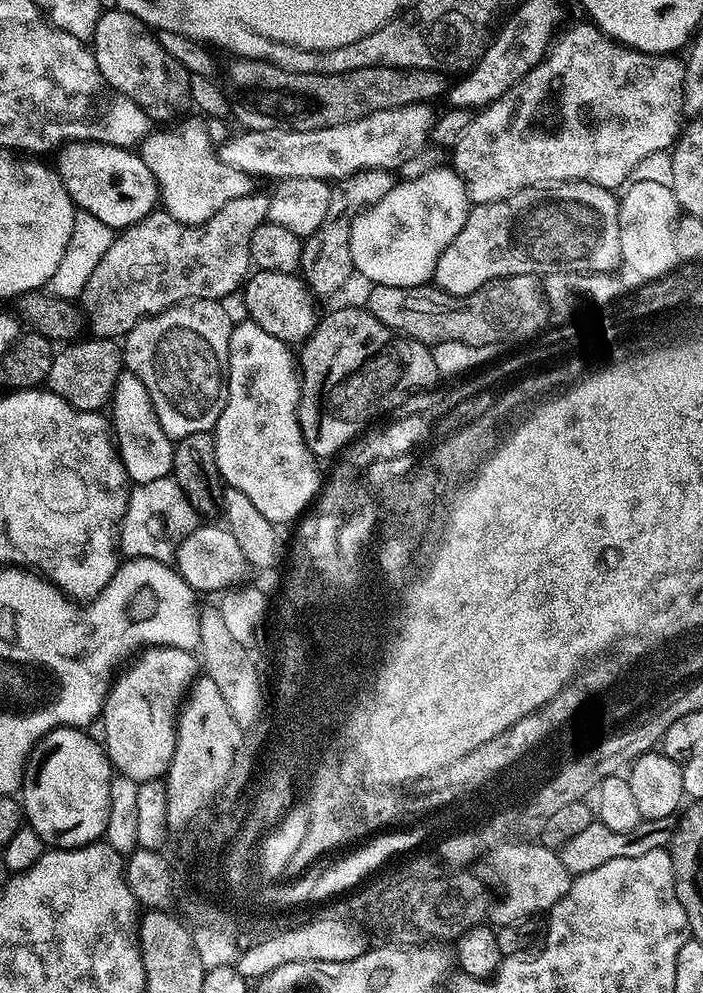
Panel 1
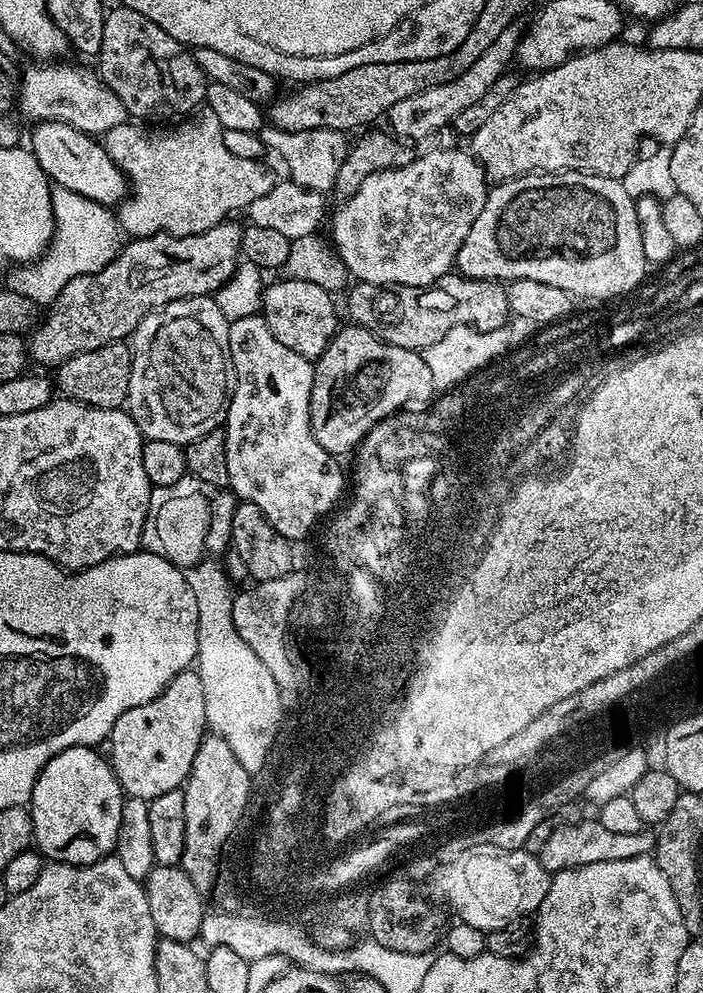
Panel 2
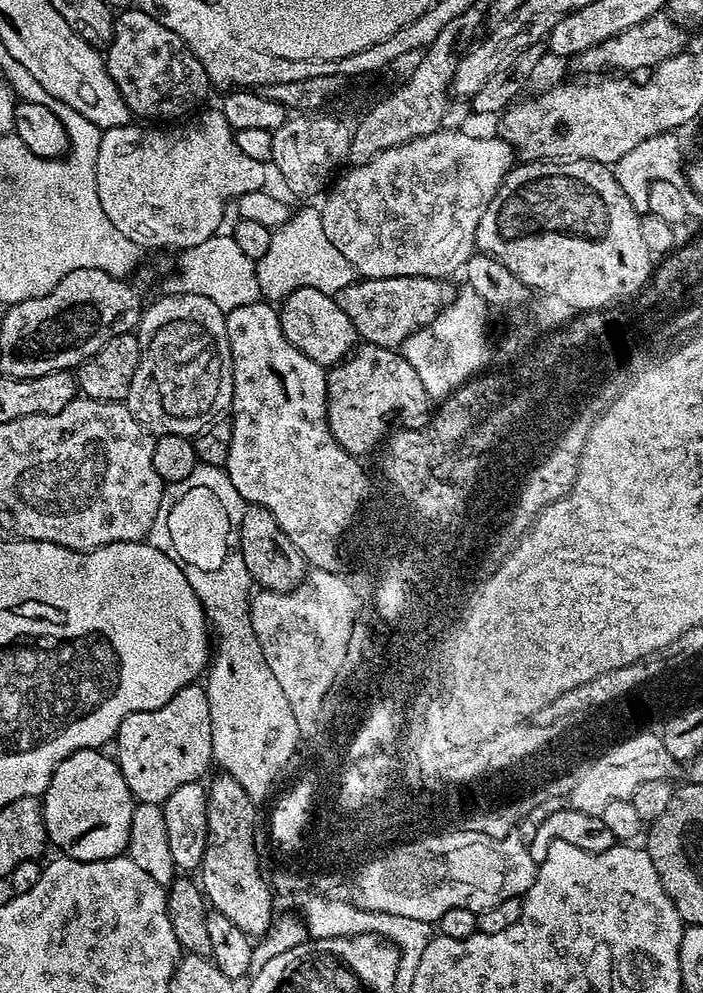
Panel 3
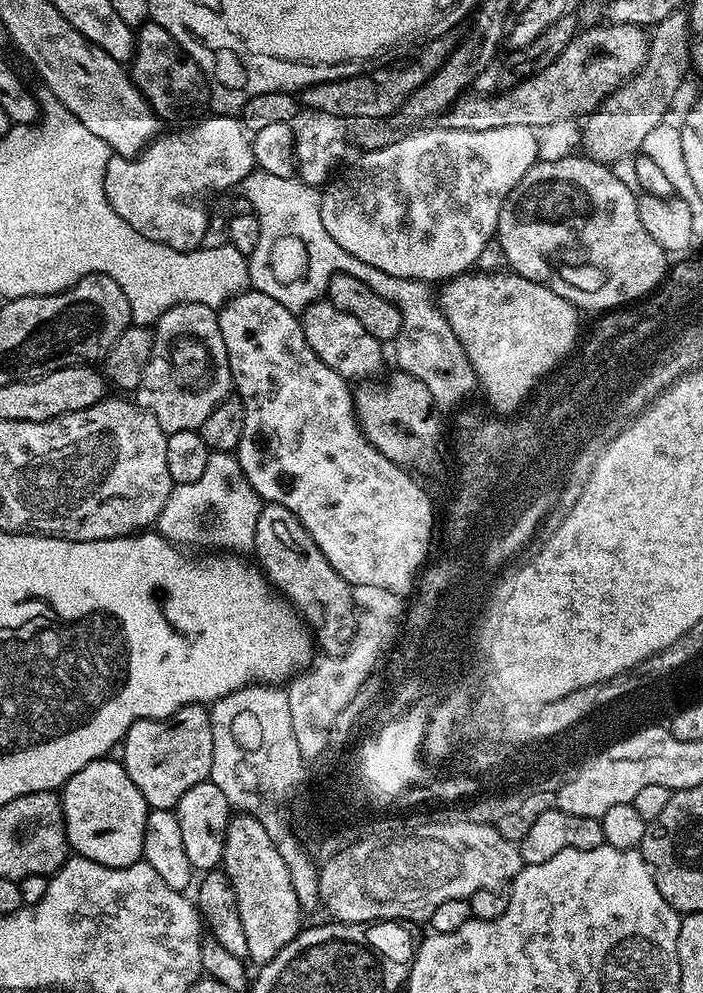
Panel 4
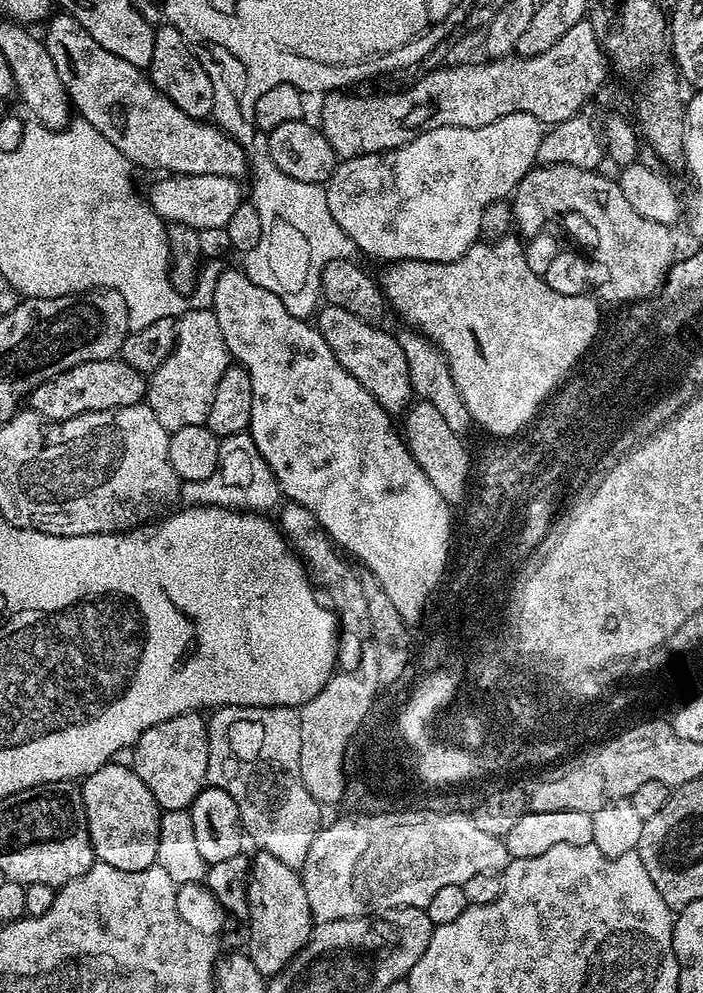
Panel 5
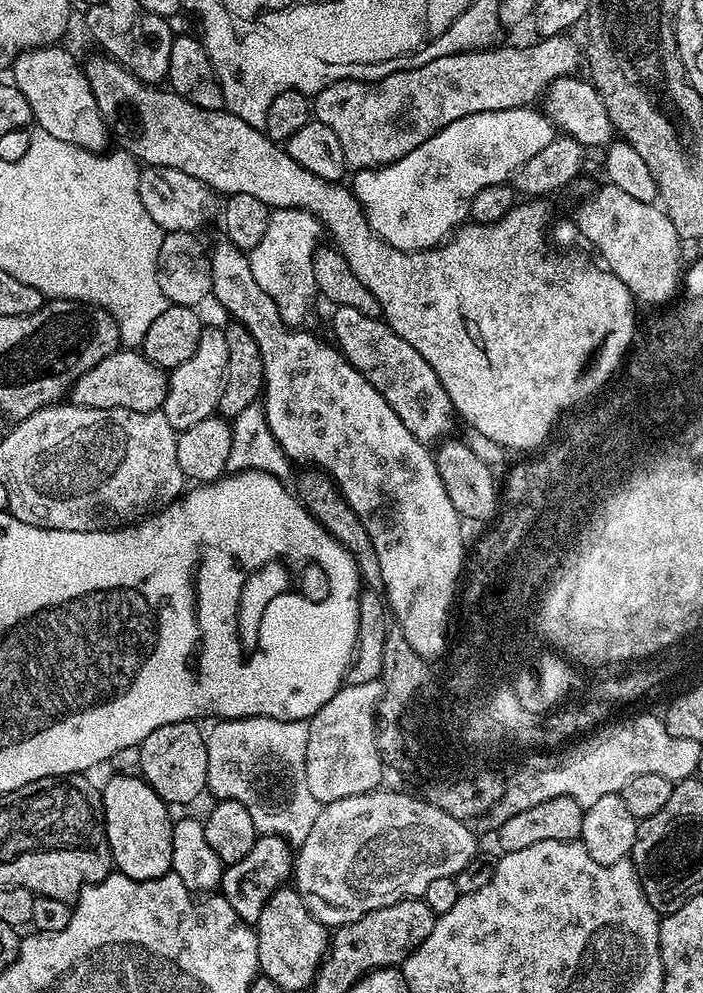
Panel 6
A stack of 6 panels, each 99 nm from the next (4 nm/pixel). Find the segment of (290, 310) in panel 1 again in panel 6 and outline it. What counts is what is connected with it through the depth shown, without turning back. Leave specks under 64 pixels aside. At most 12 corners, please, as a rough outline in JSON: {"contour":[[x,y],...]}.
{"contour":[[333,311],[335,347],[422,443],[454,409],[438,374],[383,319]]}

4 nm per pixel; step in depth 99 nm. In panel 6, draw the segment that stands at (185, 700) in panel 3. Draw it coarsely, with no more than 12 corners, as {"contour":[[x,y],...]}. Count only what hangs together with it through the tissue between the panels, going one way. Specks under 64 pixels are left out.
{"contour":[[199,723],[158,726],[138,745],[139,775],[165,804],[208,787]]}

